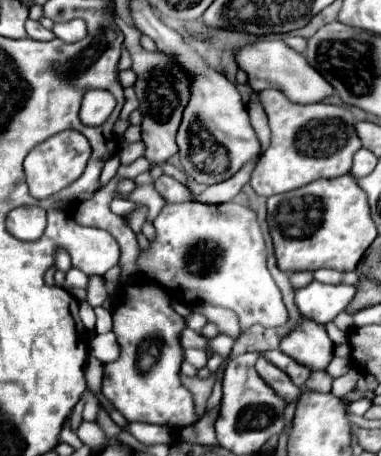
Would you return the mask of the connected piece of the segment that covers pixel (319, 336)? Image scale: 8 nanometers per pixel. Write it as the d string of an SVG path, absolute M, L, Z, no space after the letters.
M309 318L301 322L281 340L281 350L311 370L325 370L333 358L333 342L323 324Z

